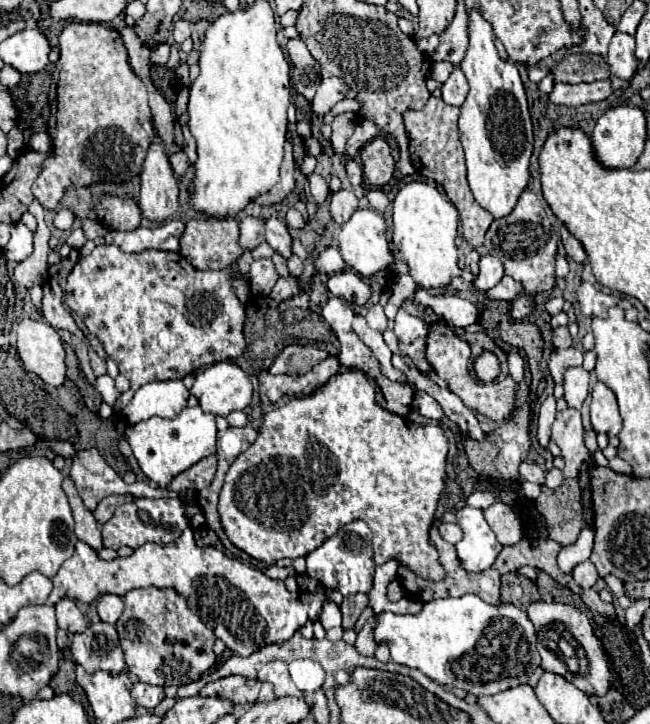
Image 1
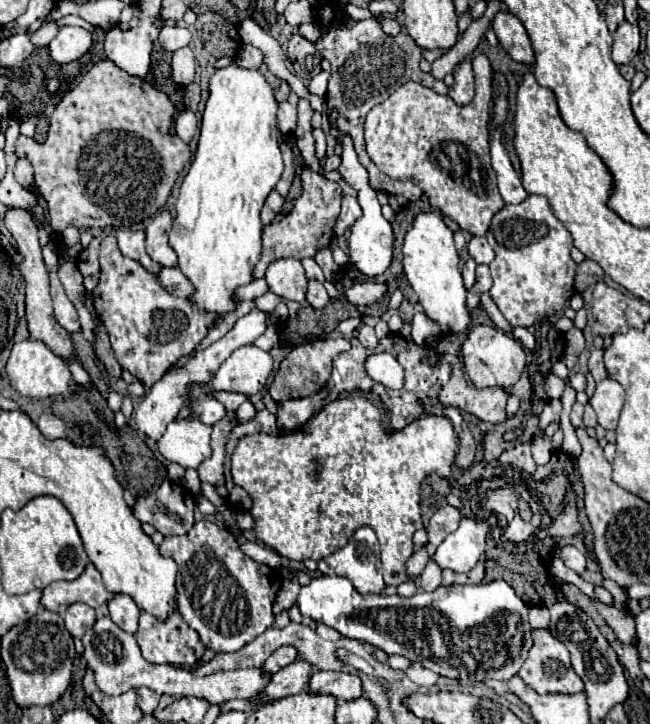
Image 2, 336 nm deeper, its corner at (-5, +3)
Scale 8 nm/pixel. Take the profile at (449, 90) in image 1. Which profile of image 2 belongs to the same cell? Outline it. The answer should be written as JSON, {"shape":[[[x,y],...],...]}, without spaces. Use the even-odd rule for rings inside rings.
{"shape":[[[463,60],[459,64],[459,70],[455,72],[455,84],[449,90],[449,96],[455,100],[455,104],[465,106],[473,100],[475,88],[473,88],[473,70],[471,60]]]}

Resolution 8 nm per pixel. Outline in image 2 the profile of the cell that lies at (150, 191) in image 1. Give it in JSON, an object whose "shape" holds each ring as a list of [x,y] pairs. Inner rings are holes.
{"shape":[[[163,210],[153,218],[153,222],[145,230],[147,254],[151,256],[151,260],[155,260],[161,266],[177,266],[177,254],[167,244],[167,234],[171,230],[171,224],[173,224],[173,216],[167,210]]]}

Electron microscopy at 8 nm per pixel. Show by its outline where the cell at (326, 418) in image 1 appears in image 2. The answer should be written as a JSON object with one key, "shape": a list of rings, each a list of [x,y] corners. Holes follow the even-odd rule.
{"shape":[[[355,396],[355,398],[343,398],[343,400],[339,398],[339,400],[329,402],[317,416],[313,416],[313,420],[309,422],[309,426],[305,430],[297,430],[297,432],[291,432],[291,434],[279,432],[279,434],[251,434],[251,436],[243,436],[239,440],[233,456],[231,456],[231,474],[233,474],[235,484],[241,486],[243,490],[247,490],[249,496],[253,498],[251,514],[255,518],[255,532],[257,532],[257,538],[265,546],[271,546],[277,554],[281,554],[281,556],[285,556],[289,560],[297,560],[297,562],[303,562],[307,558],[321,560],[321,558],[327,558],[329,554],[337,552],[339,548],[343,548],[357,528],[369,526],[369,528],[375,530],[377,540],[381,544],[381,562],[383,562],[385,584],[399,586],[399,584],[403,584],[407,580],[417,582],[417,578],[411,578],[407,574],[405,562],[413,554],[413,532],[423,528],[423,524],[421,524],[421,510],[419,510],[419,486],[421,486],[421,480],[431,476],[431,474],[437,474],[441,478],[449,478],[451,476],[451,464],[455,460],[455,450],[457,450],[457,434],[453,438],[453,424],[445,416],[423,416],[423,418],[417,418],[411,424],[407,424],[401,432],[389,432],[387,434],[387,430],[381,426],[381,412],[367,398]]]}

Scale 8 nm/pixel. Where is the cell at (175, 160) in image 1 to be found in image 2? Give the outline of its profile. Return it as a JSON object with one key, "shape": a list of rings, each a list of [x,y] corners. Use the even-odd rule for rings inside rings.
{"shape":[[[109,60],[97,62],[83,80],[63,96],[51,114],[47,140],[37,144],[31,138],[17,138],[17,154],[25,156],[35,170],[35,190],[47,202],[49,224],[55,232],[67,226],[77,228],[119,228],[153,218],[167,202],[179,172],[191,158],[189,144],[171,136],[175,106],[169,96],[144,79],[129,76]]]}

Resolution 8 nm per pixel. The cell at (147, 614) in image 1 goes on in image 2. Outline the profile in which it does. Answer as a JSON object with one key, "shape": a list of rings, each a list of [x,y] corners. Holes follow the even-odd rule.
{"shape":[[[141,610],[139,628],[135,632],[135,638],[137,638],[139,646],[141,646],[143,658],[147,662],[151,662],[151,664],[171,664],[171,666],[191,668],[191,666],[195,666],[201,660],[201,656],[205,652],[205,646],[201,644],[197,632],[187,626],[187,622],[181,618],[179,612],[171,614],[165,622],[159,622],[157,618],[153,618],[151,614]]]}

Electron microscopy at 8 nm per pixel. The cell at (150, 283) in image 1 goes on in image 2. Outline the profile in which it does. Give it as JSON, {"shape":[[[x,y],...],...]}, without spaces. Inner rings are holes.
{"shape":[[[113,236],[101,242],[101,278],[93,290],[95,312],[105,324],[119,364],[151,388],[181,356],[193,352],[213,326],[213,314],[199,310],[187,298],[171,296],[139,262],[125,258]]]}

